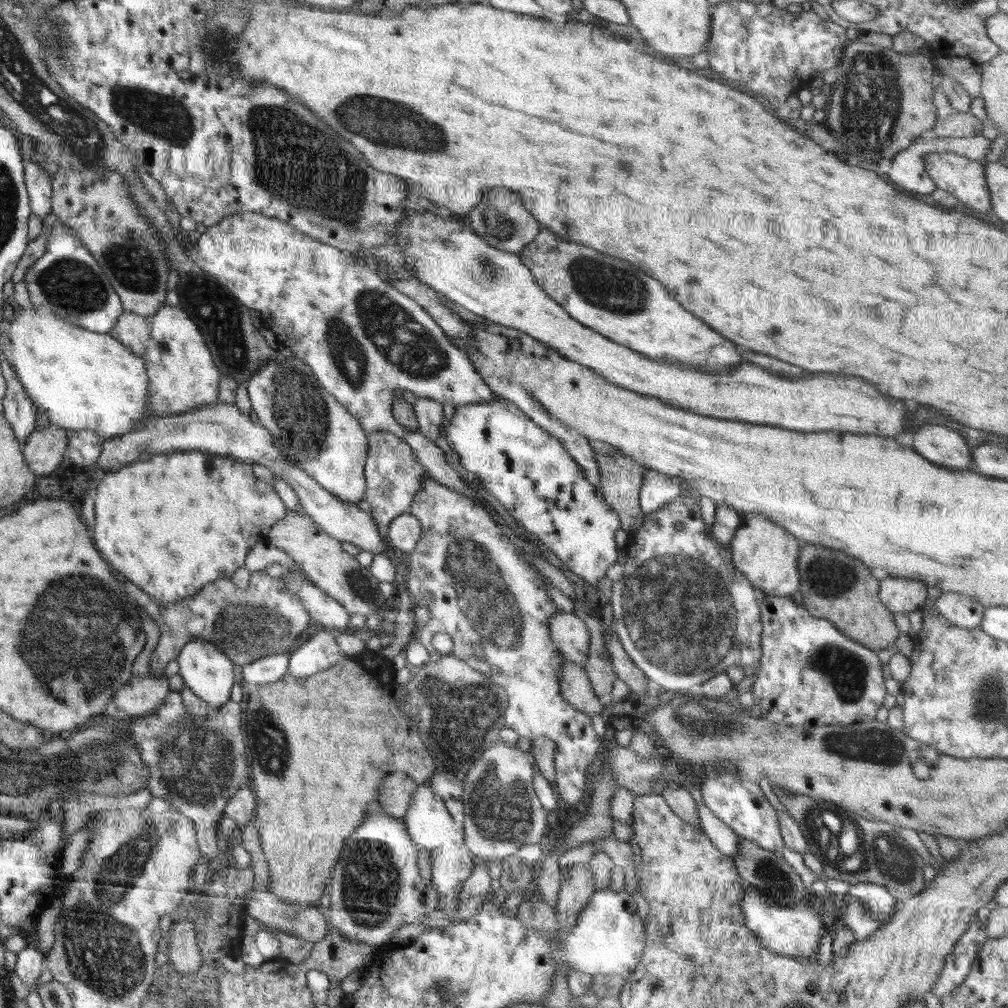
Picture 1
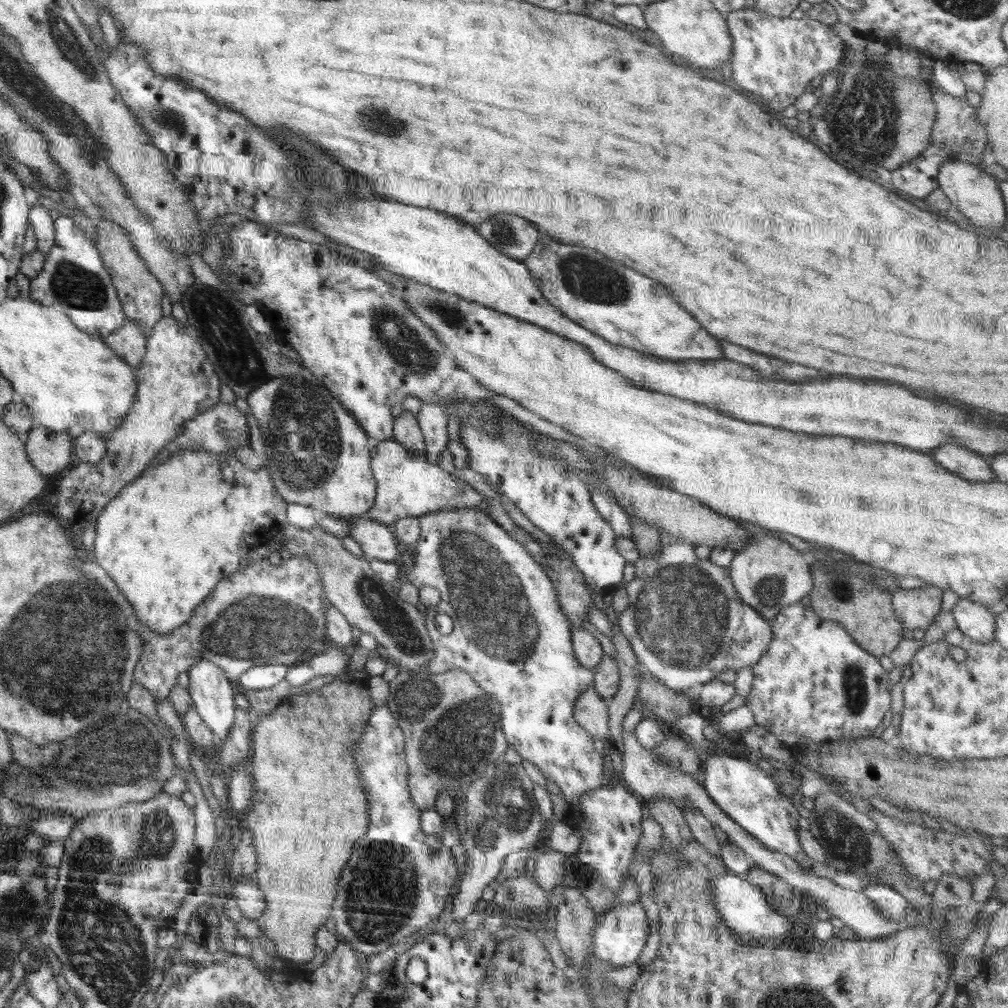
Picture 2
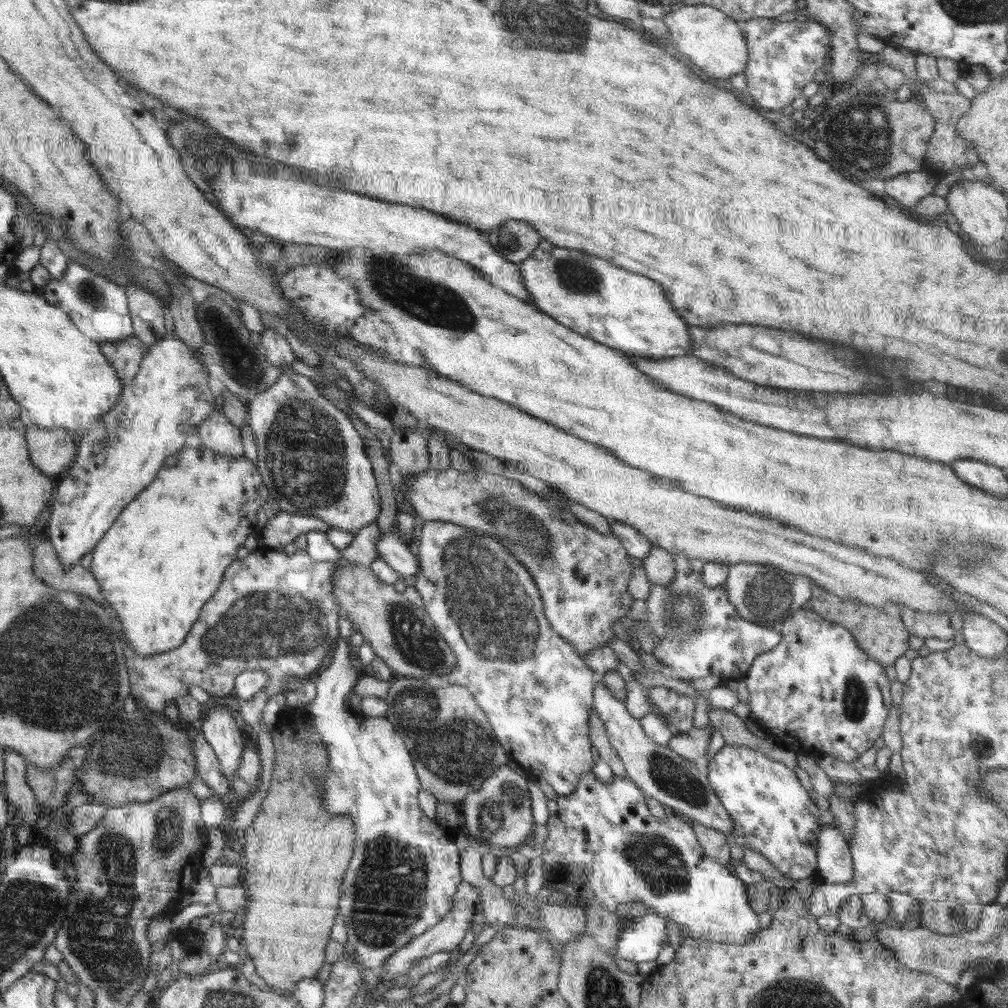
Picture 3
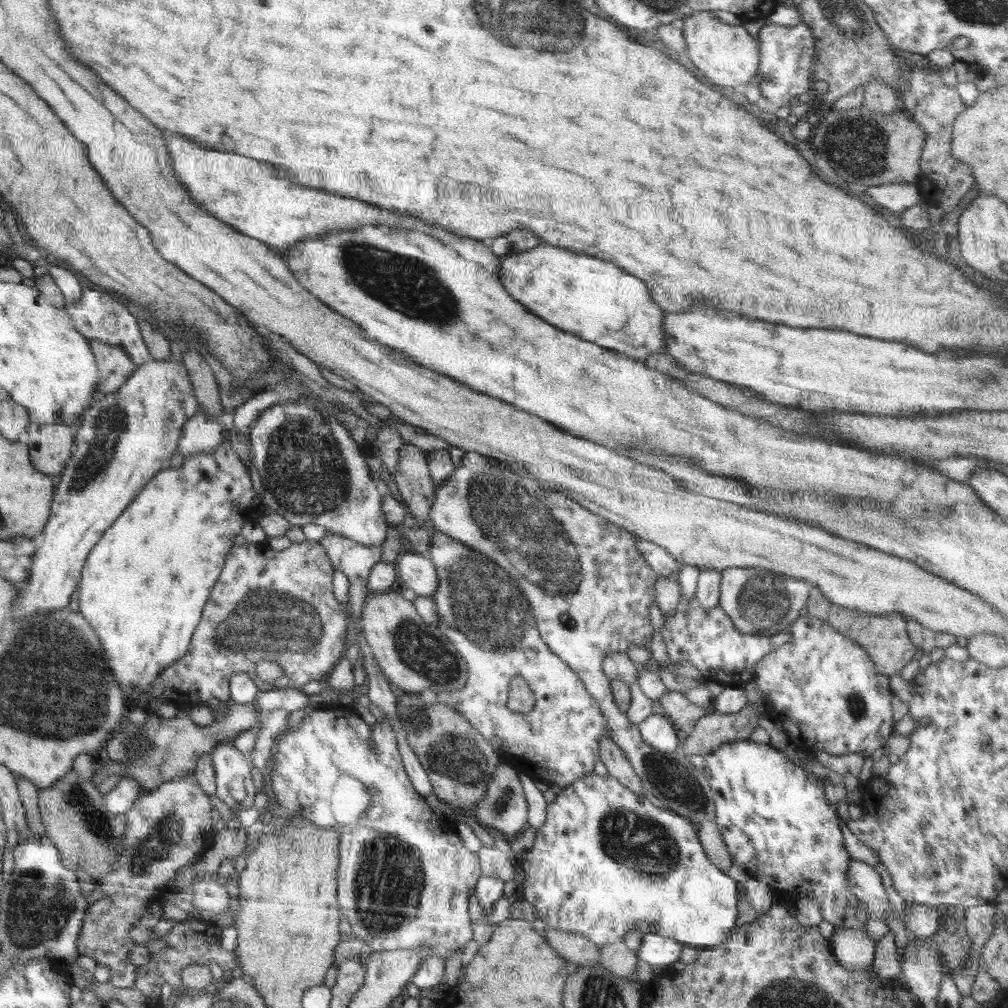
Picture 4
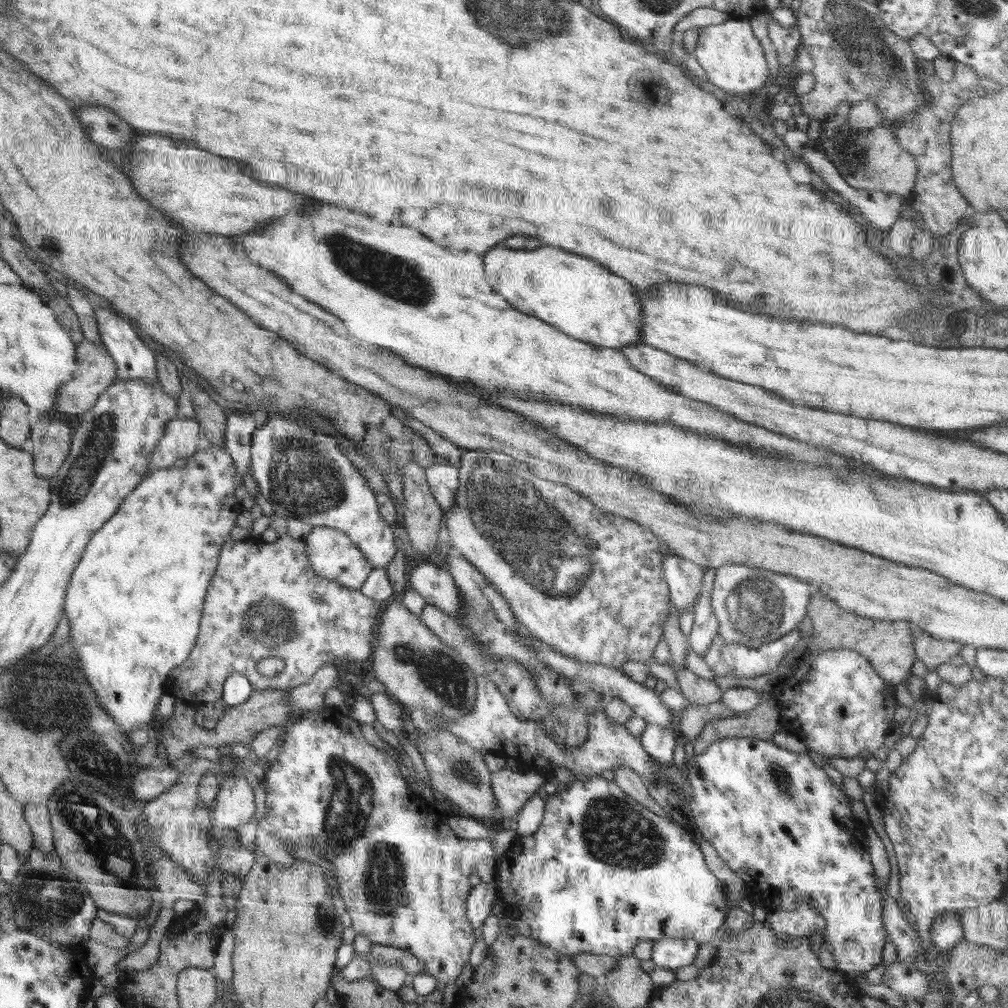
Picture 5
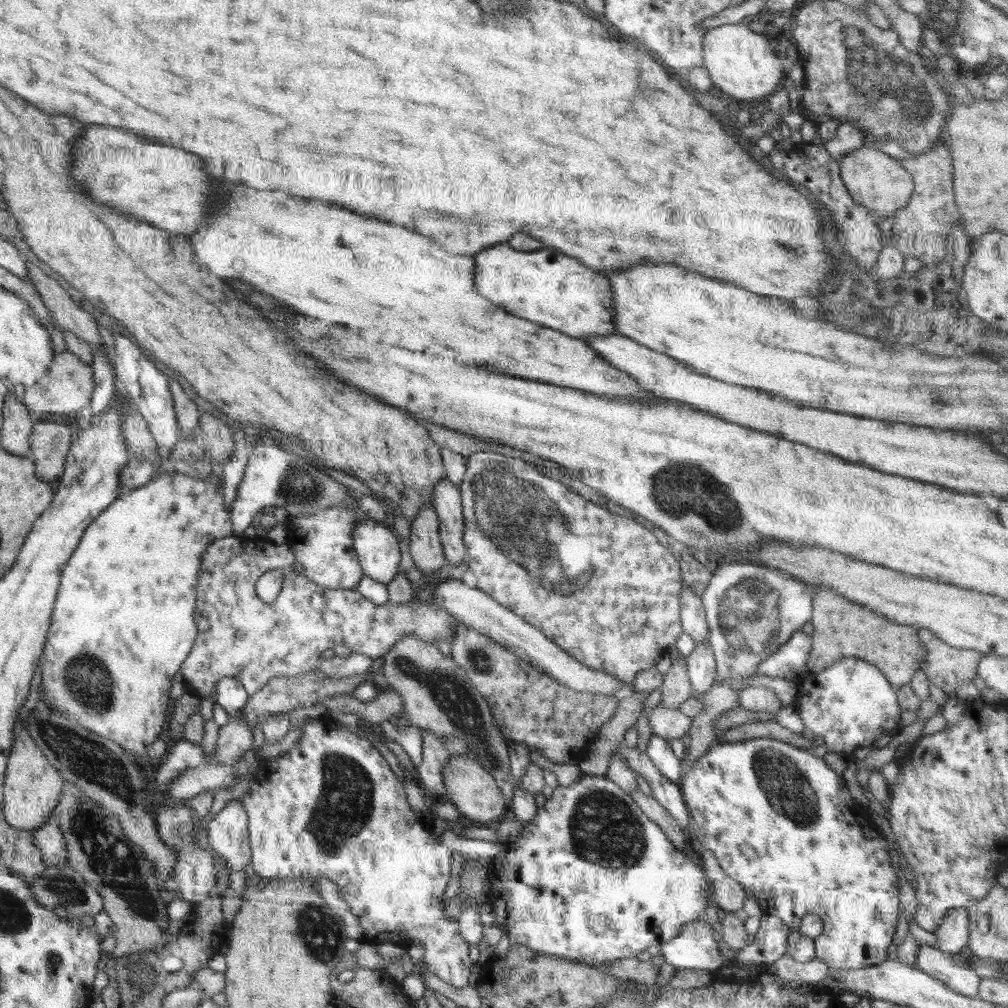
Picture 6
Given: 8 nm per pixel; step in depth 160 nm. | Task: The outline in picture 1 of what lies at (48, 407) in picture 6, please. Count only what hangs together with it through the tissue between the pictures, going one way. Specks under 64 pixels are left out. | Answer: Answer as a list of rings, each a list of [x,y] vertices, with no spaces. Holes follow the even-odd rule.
[[[124,313],[108,333],[120,340],[126,348],[142,356],[150,336],[149,332],[150,319],[134,313]]]

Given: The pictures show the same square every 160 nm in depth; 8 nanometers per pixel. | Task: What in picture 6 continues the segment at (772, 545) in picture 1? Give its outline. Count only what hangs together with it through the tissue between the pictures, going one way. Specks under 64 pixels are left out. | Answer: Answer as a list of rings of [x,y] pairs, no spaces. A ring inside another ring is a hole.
[[[734,562],[720,566],[708,582],[701,595],[704,605],[705,619],[709,626],[709,643],[715,656],[717,668],[716,682],[728,682],[725,679],[741,680],[758,675],[756,667],[760,661],[768,658],[776,649],[784,644],[796,631],[811,619],[813,613],[813,596],[808,592],[804,582],[794,580],[786,572],[762,568],[750,562]]]

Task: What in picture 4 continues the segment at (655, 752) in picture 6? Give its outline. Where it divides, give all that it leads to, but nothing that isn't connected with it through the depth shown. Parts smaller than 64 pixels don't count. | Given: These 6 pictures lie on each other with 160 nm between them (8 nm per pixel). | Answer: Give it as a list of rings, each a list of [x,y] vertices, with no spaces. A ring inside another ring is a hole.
[[[660,710],[647,716],[640,722],[638,728],[644,742],[657,748],[658,751],[679,751],[682,735]]]

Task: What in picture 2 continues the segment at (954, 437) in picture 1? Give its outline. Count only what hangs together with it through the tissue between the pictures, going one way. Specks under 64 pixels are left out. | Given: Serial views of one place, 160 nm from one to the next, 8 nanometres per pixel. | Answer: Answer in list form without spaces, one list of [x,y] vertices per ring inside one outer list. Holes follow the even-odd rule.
[[[944,444],[929,453],[931,459],[948,471],[969,481],[992,482],[996,475],[978,452],[956,444]]]

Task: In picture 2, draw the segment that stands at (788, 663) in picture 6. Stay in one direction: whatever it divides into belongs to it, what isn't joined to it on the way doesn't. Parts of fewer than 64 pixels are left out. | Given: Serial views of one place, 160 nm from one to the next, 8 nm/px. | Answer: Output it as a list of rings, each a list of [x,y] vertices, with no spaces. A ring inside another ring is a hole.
[[[661,532],[660,543],[662,547],[657,557],[639,557],[637,558],[634,568],[635,576],[626,585],[626,594],[628,594],[628,607],[617,614],[619,629],[622,634],[628,639],[631,644],[631,648],[635,652],[637,659],[643,665],[643,669],[652,675],[656,680],[662,684],[667,684],[670,688],[684,688],[688,692],[694,693],[698,687],[704,683],[711,682],[716,679],[721,672],[725,670],[739,671],[744,667],[754,666],[760,657],[768,650],[770,641],[772,640],[771,624],[768,622],[755,608],[749,607],[735,590],[732,579],[730,578],[729,567],[721,567],[717,564],[712,564],[709,559],[699,559],[694,553],[695,546],[684,542],[684,540],[678,540],[670,534],[664,534]]]

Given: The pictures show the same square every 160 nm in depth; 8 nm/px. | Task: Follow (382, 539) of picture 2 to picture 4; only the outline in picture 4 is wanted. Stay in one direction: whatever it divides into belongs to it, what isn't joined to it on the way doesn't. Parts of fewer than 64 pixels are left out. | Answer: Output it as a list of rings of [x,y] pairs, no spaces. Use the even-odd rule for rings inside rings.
[[[406,548],[398,555],[395,566],[402,578],[403,587],[411,588],[417,595],[431,598],[439,580],[434,563],[427,554]]]

